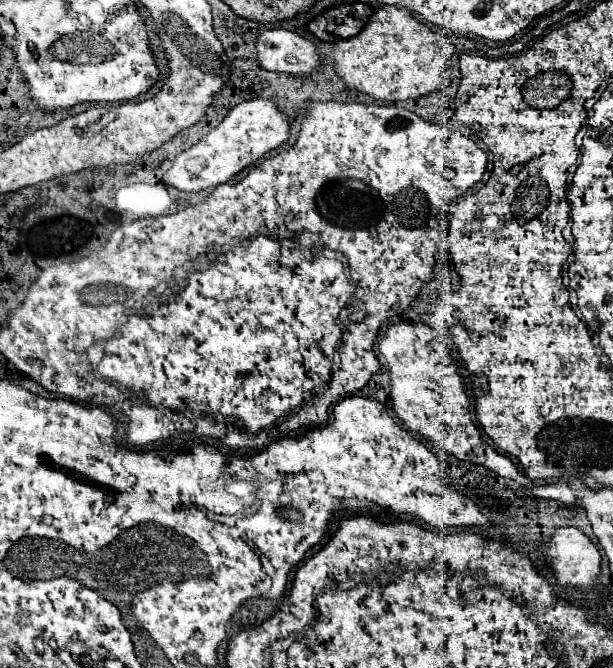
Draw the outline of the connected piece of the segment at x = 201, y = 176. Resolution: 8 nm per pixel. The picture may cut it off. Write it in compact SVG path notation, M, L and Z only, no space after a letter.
M246 100L234 106L222 124L218 124L206 138L202 138L190 150L184 150L174 166L166 172L164 182L184 192L200 192L206 188L220 186L232 176L242 172L246 166L262 158L266 152L282 146L290 138L290 118L278 110L270 100Z

